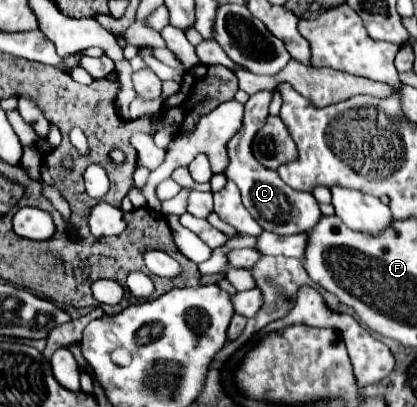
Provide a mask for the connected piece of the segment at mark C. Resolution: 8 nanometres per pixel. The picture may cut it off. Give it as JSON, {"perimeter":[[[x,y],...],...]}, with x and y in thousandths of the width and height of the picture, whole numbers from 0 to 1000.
{"perimeter":[[[626,221],[607,236],[597,236],[597,246],[588,251],[588,290],[583,290],[583,310],[578,319],[559,334],[559,344],[549,349],[549,408],[540,418],[544,437],[559,442],[583,482],[583,501],[588,511],[602,521],[602,531],[645,570],[688,580],[688,575],[717,575],[717,570],[741,570],[765,541],[770,541],[770,516],[765,516],[765,496],[755,491],[751,477],[741,472],[712,472],[698,457],[688,457],[664,418],[635,413],[626,408],[626,398],[616,398],[616,388],[607,383],[602,354],[612,329],[635,310],[640,285],[645,285],[645,256],[650,256],[655,226],[650,221]]]}

